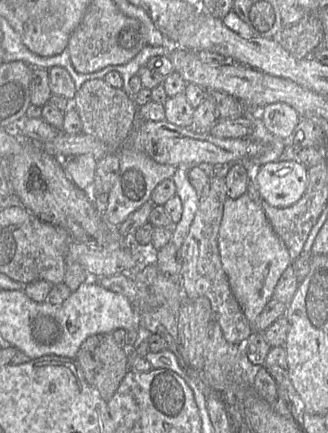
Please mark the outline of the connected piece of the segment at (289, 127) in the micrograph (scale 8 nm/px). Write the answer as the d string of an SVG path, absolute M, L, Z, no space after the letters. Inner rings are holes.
M281 102L266 105L258 111L258 116L266 129L281 139L290 139L300 117L294 108Z

